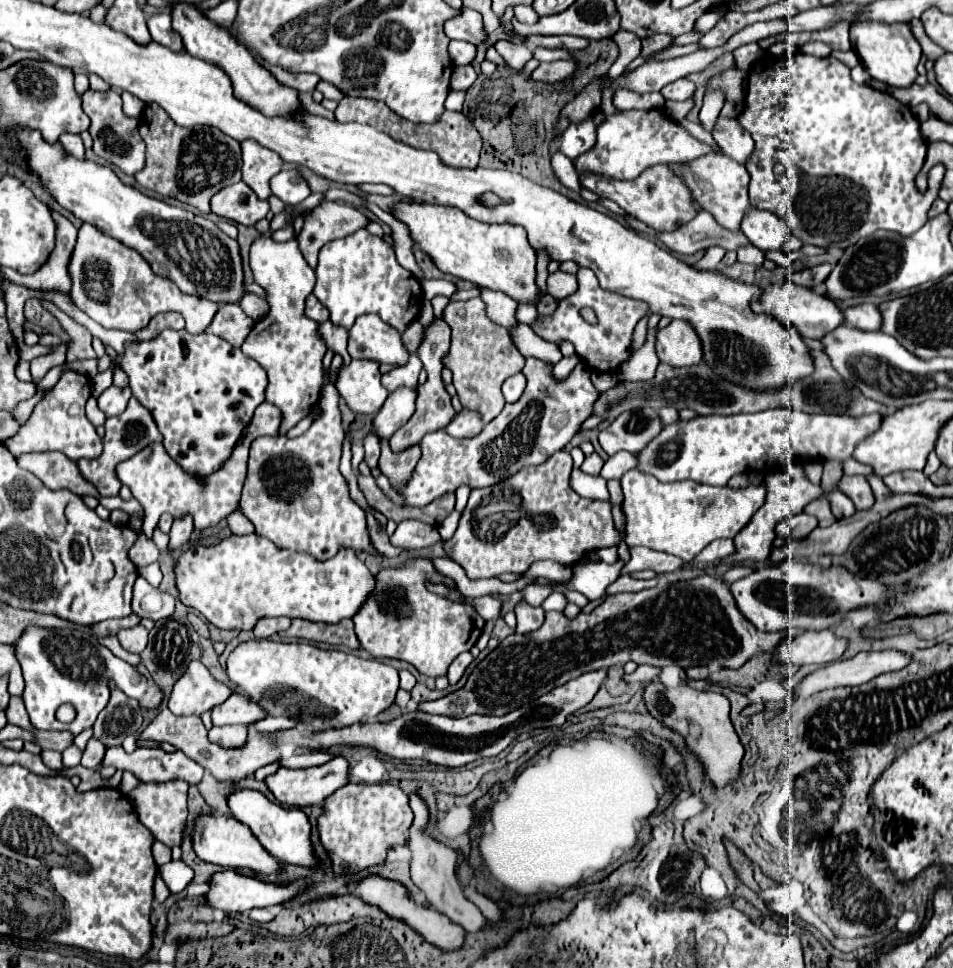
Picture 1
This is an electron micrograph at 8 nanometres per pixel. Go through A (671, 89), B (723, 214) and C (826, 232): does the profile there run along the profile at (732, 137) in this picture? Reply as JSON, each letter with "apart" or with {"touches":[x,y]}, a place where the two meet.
{"A":"apart","B":{"touches":[733,159]},"C":{"touches":[751,138]}}

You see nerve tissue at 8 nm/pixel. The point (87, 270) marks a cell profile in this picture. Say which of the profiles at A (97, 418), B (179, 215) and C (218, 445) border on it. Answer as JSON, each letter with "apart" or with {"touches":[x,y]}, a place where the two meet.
{"A":"apart","B":{"touches":[150,264]},"C":{"touches":[192,332]}}

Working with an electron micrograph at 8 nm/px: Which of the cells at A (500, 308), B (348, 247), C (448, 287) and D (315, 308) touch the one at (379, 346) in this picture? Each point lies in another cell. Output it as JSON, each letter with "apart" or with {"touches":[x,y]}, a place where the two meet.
{"A":"apart","B":{"touches":[379,318]},"C":"apart","D":"apart"}

